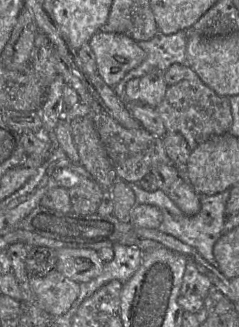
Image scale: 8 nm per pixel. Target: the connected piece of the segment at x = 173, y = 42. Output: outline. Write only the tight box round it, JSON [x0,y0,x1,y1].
[113,30,187,98]

